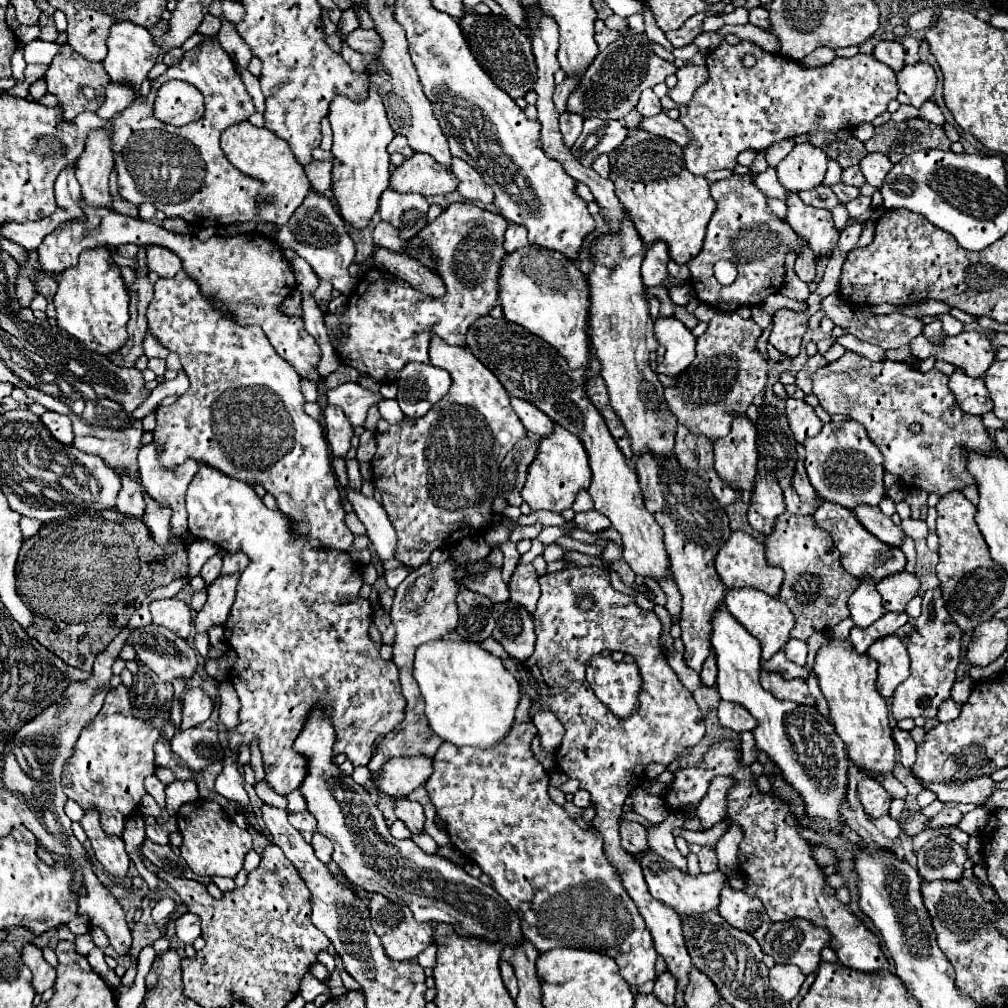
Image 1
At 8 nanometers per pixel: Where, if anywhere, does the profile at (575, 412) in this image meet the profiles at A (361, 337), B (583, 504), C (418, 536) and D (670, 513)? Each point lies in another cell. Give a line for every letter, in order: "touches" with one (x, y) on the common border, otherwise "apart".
A: touches (472, 324)
B: touches (591, 497)
C: touches (489, 369)
D: touches (653, 517)

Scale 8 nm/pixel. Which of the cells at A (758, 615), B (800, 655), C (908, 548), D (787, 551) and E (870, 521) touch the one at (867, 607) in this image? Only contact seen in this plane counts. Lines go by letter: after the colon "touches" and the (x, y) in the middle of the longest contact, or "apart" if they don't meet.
A: apart
B: apart
C: apart
D: touches (850, 596)
E: apart

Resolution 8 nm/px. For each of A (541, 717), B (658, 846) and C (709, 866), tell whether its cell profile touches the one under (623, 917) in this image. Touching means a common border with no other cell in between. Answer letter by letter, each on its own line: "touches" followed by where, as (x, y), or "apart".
A: touches (535, 726)
B: apart
C: apart

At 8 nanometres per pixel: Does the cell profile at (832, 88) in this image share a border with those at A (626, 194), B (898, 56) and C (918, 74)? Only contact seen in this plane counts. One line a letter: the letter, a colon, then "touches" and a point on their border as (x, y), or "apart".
A: touches (687, 168)
B: touches (883, 63)
C: touches (897, 85)

